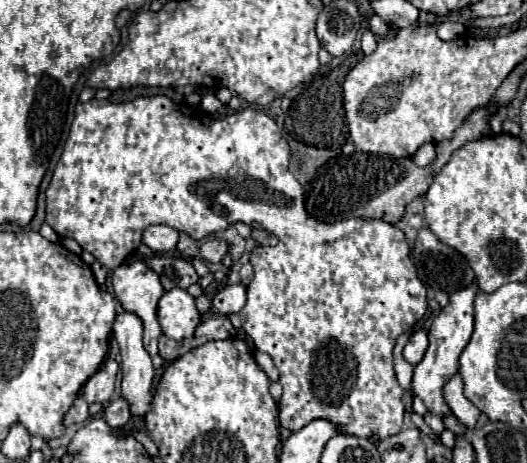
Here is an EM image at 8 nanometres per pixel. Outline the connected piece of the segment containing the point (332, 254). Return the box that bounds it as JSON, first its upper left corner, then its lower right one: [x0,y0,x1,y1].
[45,95,427,441]

